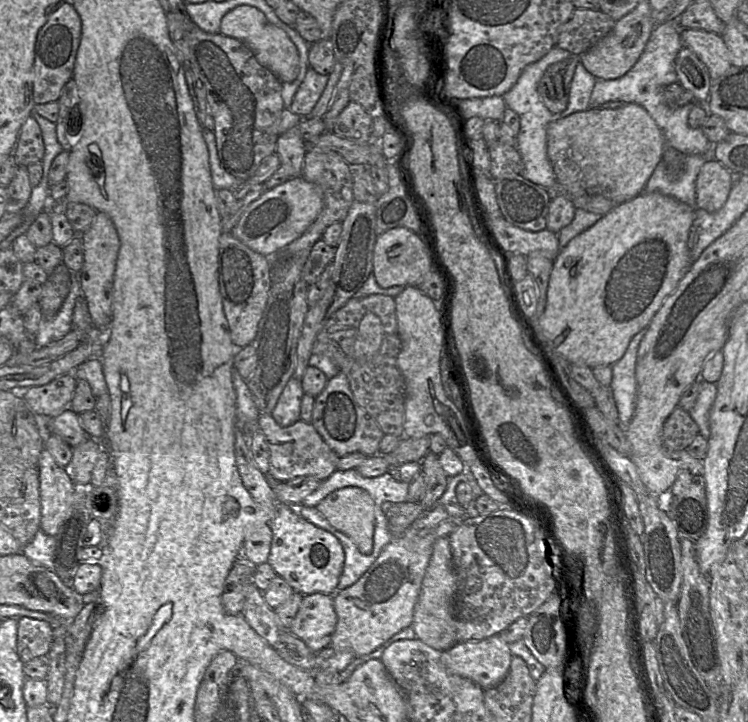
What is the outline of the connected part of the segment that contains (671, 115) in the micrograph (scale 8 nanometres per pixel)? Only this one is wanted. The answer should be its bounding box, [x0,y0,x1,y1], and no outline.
[589,21,713,155]

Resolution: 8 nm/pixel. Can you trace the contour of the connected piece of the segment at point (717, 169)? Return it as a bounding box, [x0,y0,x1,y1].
[696,159,732,212]

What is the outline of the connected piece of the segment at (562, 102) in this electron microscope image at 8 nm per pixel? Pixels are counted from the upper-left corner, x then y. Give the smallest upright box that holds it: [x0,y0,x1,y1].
[538,57,579,114]

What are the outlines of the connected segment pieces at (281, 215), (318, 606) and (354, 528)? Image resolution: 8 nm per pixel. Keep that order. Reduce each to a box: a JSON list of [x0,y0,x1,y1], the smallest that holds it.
[[232,175,323,259],[288,593,336,653],[316,487,374,555]]

